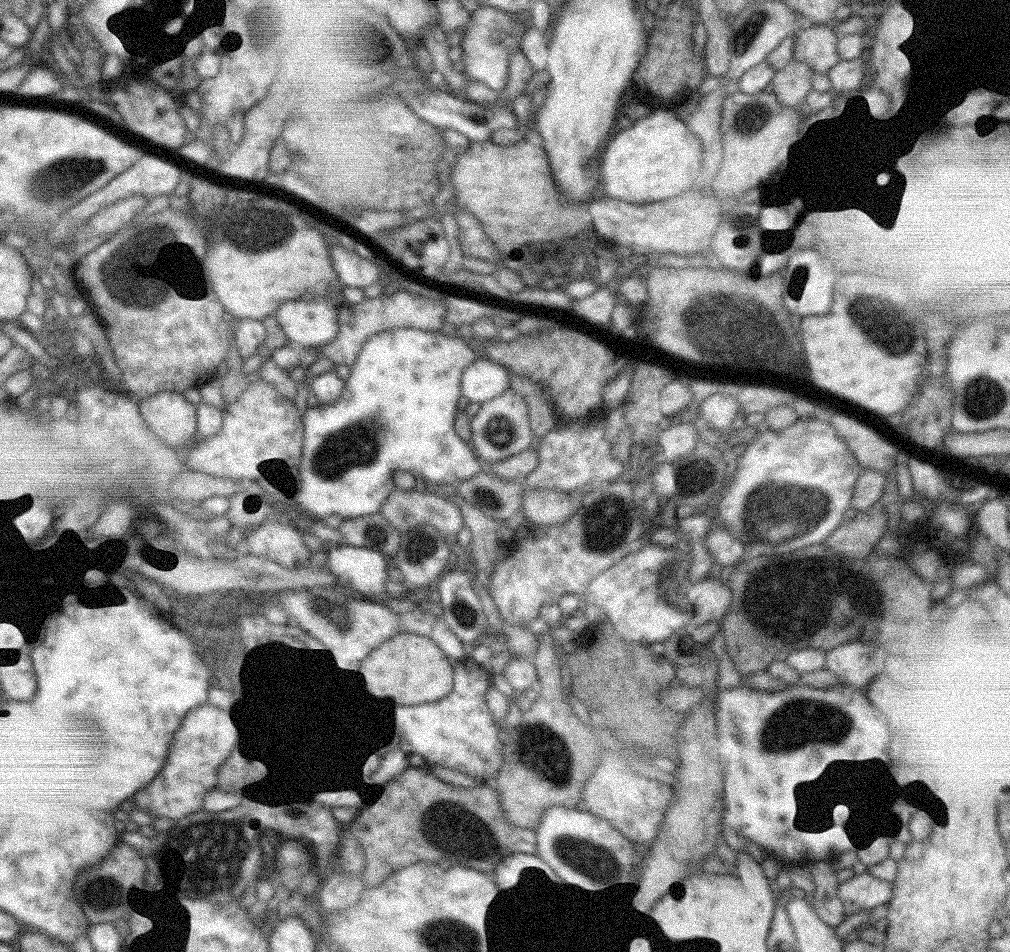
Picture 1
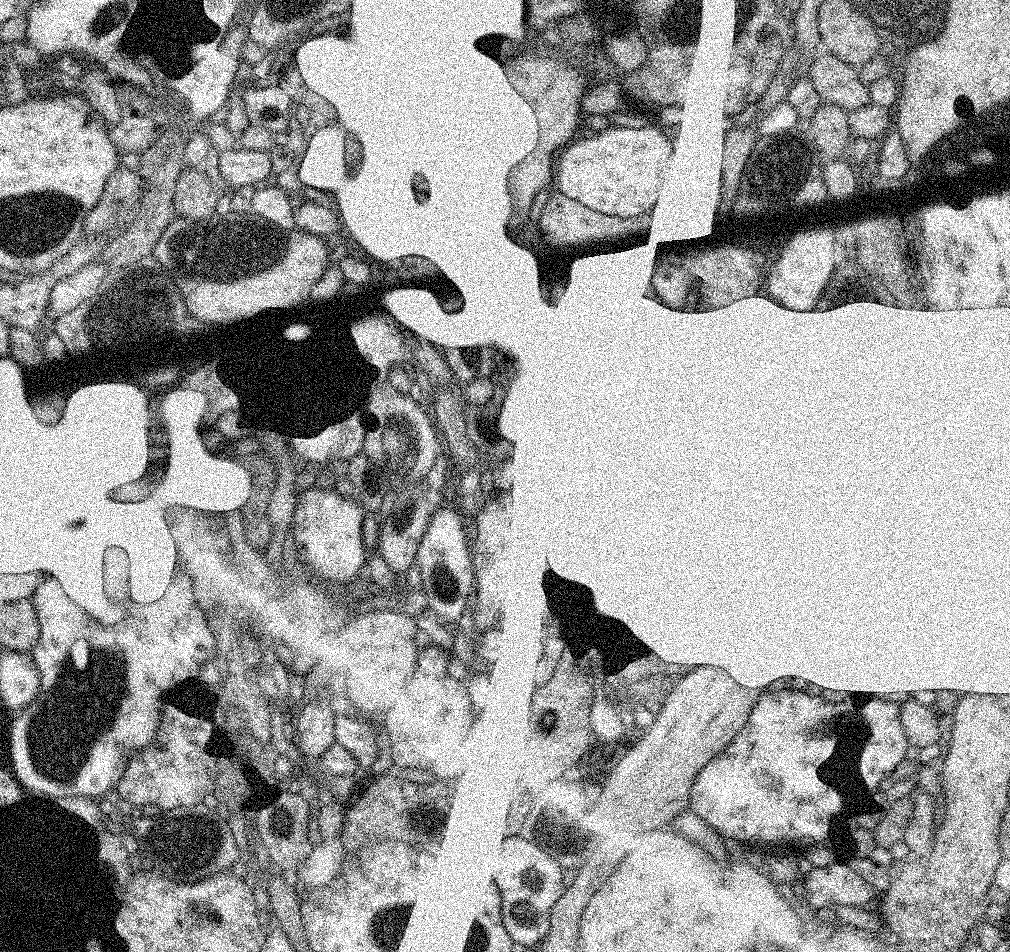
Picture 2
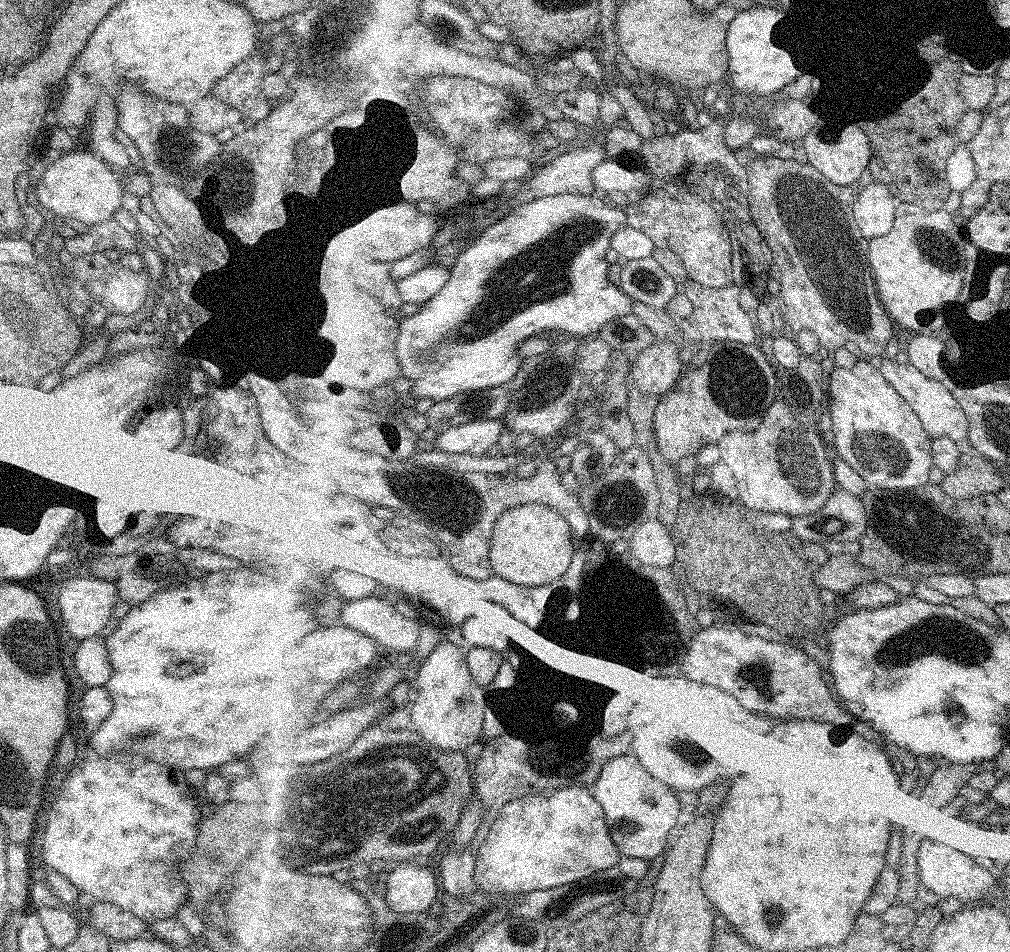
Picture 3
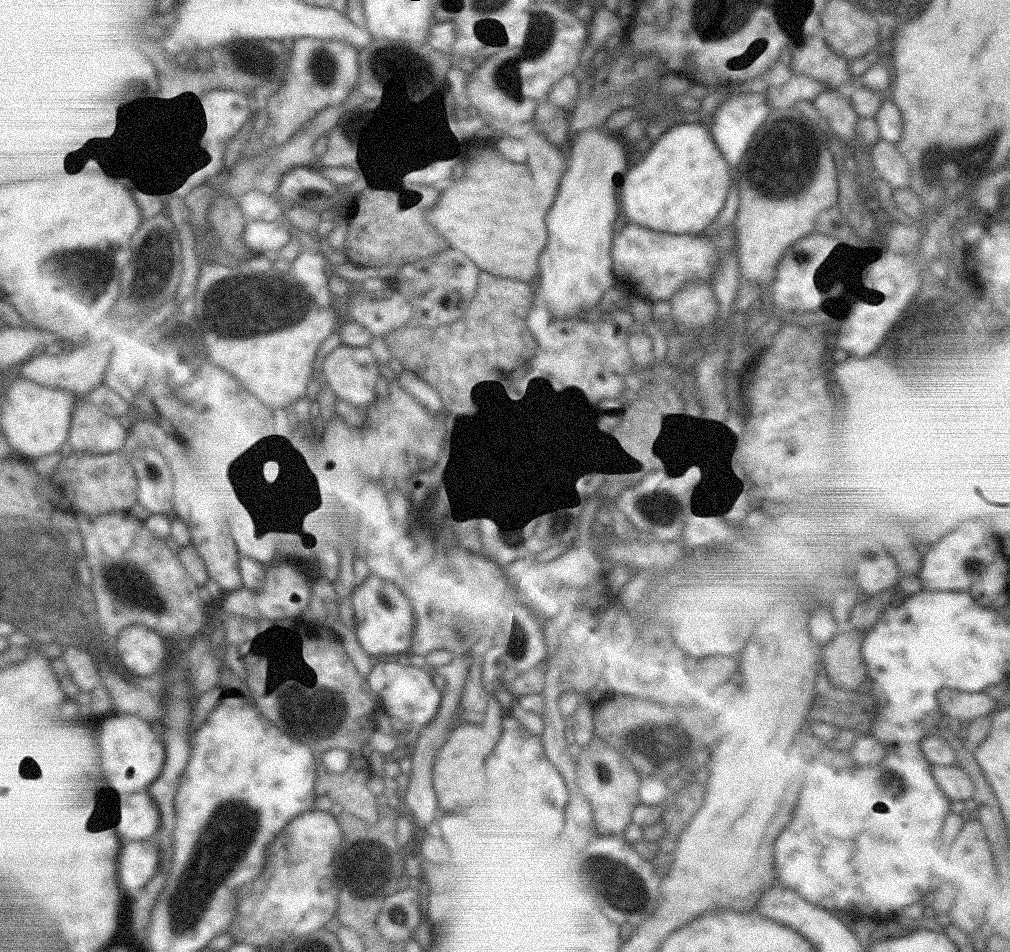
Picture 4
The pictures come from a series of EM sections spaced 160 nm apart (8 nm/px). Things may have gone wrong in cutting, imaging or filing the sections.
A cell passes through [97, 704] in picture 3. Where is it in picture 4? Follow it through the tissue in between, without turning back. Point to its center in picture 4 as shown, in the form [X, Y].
[141, 862]

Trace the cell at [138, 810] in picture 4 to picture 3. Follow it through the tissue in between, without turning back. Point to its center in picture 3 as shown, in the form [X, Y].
[93, 661]

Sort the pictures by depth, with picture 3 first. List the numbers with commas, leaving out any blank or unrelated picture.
3, 1, 2, 4

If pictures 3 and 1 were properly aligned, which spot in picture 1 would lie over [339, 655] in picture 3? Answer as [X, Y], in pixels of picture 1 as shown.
[219, 731]

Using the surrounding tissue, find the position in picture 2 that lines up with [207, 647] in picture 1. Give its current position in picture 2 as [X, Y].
[209, 613]

